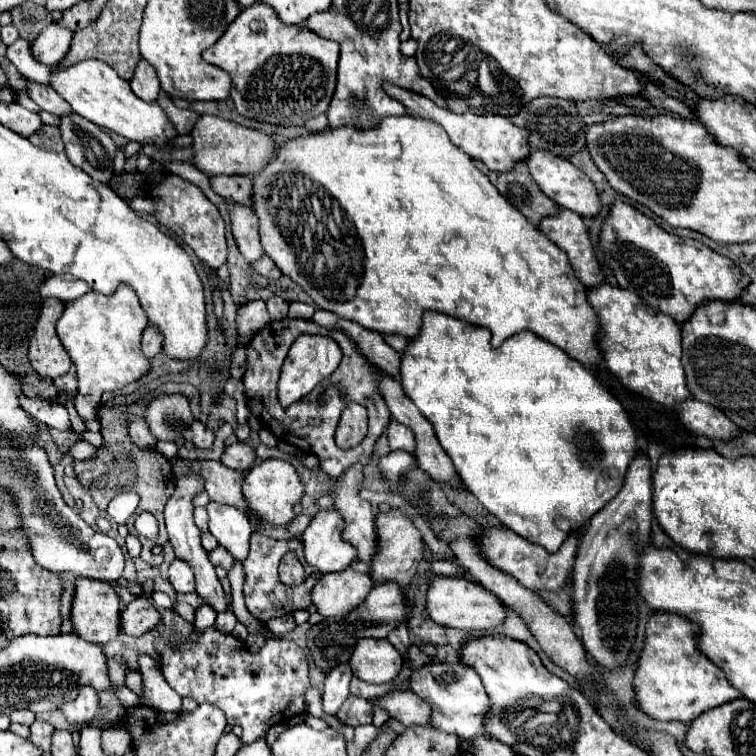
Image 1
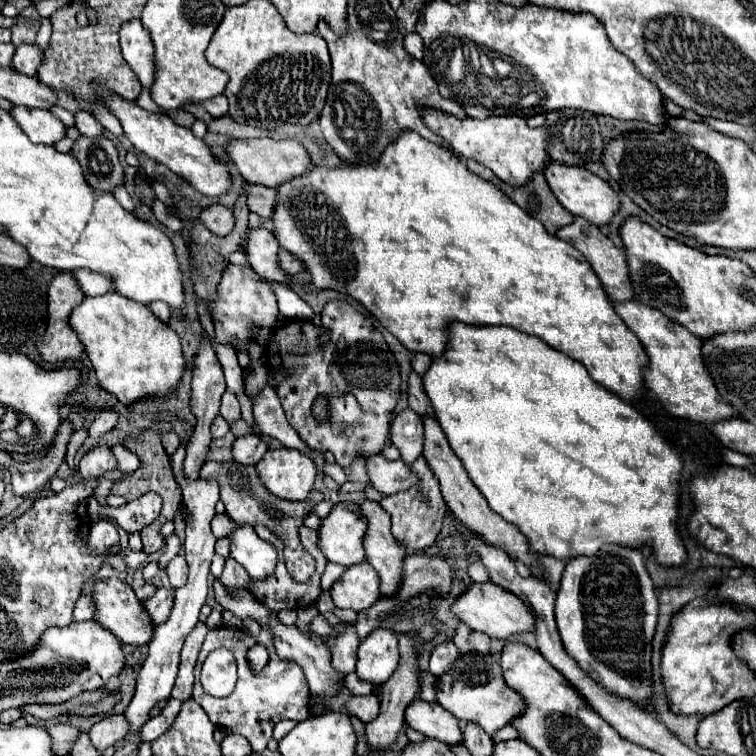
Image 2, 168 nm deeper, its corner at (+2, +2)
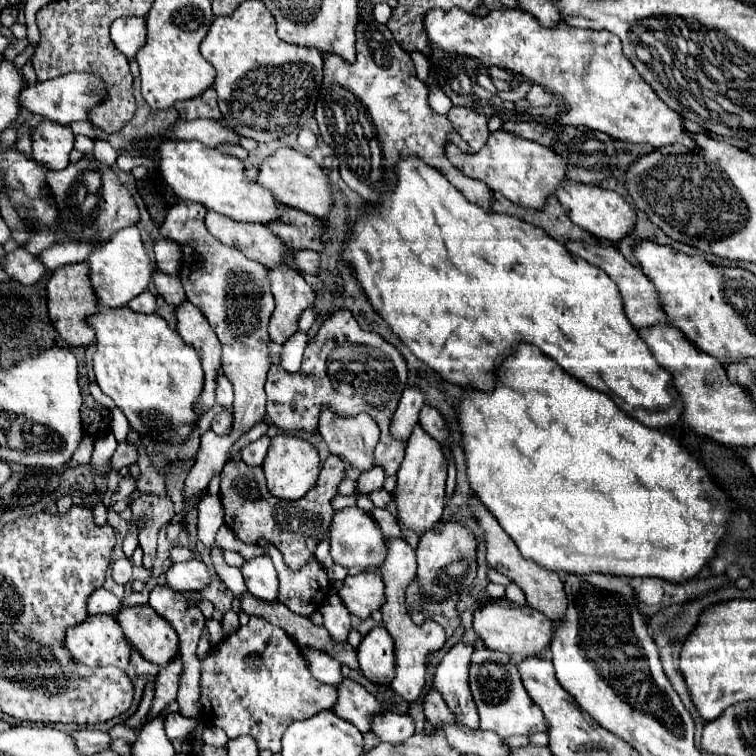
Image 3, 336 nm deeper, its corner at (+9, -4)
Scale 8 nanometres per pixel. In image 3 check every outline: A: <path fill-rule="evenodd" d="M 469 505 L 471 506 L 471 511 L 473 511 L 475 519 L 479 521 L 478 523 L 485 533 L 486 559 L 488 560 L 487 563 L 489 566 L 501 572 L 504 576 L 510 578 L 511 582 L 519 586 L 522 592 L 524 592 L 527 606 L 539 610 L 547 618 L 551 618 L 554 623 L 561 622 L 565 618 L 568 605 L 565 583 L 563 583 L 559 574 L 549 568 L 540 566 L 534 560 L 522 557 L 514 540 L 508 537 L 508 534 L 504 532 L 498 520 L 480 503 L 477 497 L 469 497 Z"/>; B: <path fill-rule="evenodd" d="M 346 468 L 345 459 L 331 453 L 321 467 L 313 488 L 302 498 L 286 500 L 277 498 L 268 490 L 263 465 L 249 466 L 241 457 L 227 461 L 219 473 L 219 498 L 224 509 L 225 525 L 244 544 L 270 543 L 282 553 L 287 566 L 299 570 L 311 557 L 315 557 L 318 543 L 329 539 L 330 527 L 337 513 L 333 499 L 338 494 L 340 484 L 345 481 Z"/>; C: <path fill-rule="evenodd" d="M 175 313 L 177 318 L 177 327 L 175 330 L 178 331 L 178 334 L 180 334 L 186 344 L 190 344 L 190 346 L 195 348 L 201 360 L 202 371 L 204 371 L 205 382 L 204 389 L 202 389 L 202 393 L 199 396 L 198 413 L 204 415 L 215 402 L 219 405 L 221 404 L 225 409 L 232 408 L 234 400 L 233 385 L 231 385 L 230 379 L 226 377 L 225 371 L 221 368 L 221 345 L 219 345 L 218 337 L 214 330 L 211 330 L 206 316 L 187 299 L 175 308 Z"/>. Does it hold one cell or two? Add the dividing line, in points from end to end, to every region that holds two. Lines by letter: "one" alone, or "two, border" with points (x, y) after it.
A: one
B: one
C: two, border (220, 368), (216, 371), (214, 379), (216, 384), (214, 390), (215, 401)

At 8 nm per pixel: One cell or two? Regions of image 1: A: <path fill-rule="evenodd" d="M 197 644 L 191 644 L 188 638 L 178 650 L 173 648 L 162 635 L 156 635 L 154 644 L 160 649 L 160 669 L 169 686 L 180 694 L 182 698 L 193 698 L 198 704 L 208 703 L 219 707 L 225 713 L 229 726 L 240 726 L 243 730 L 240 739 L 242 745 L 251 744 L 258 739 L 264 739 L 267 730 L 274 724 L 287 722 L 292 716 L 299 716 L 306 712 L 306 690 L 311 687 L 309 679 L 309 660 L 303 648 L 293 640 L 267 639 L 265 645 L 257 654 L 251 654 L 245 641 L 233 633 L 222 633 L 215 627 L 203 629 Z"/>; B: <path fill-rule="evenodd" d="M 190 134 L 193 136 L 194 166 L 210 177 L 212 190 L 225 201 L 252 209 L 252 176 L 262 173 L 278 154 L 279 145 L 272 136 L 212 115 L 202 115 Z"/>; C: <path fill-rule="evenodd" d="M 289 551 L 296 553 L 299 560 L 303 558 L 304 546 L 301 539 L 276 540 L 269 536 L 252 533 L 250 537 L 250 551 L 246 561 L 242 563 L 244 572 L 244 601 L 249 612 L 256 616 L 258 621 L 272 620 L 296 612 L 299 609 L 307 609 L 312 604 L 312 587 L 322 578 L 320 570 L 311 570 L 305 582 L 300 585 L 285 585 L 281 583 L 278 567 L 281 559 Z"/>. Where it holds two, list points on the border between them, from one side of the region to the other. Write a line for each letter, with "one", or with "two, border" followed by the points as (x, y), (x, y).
A: one
B: two, border (209, 176), (238, 174), (251, 177)
C: one

